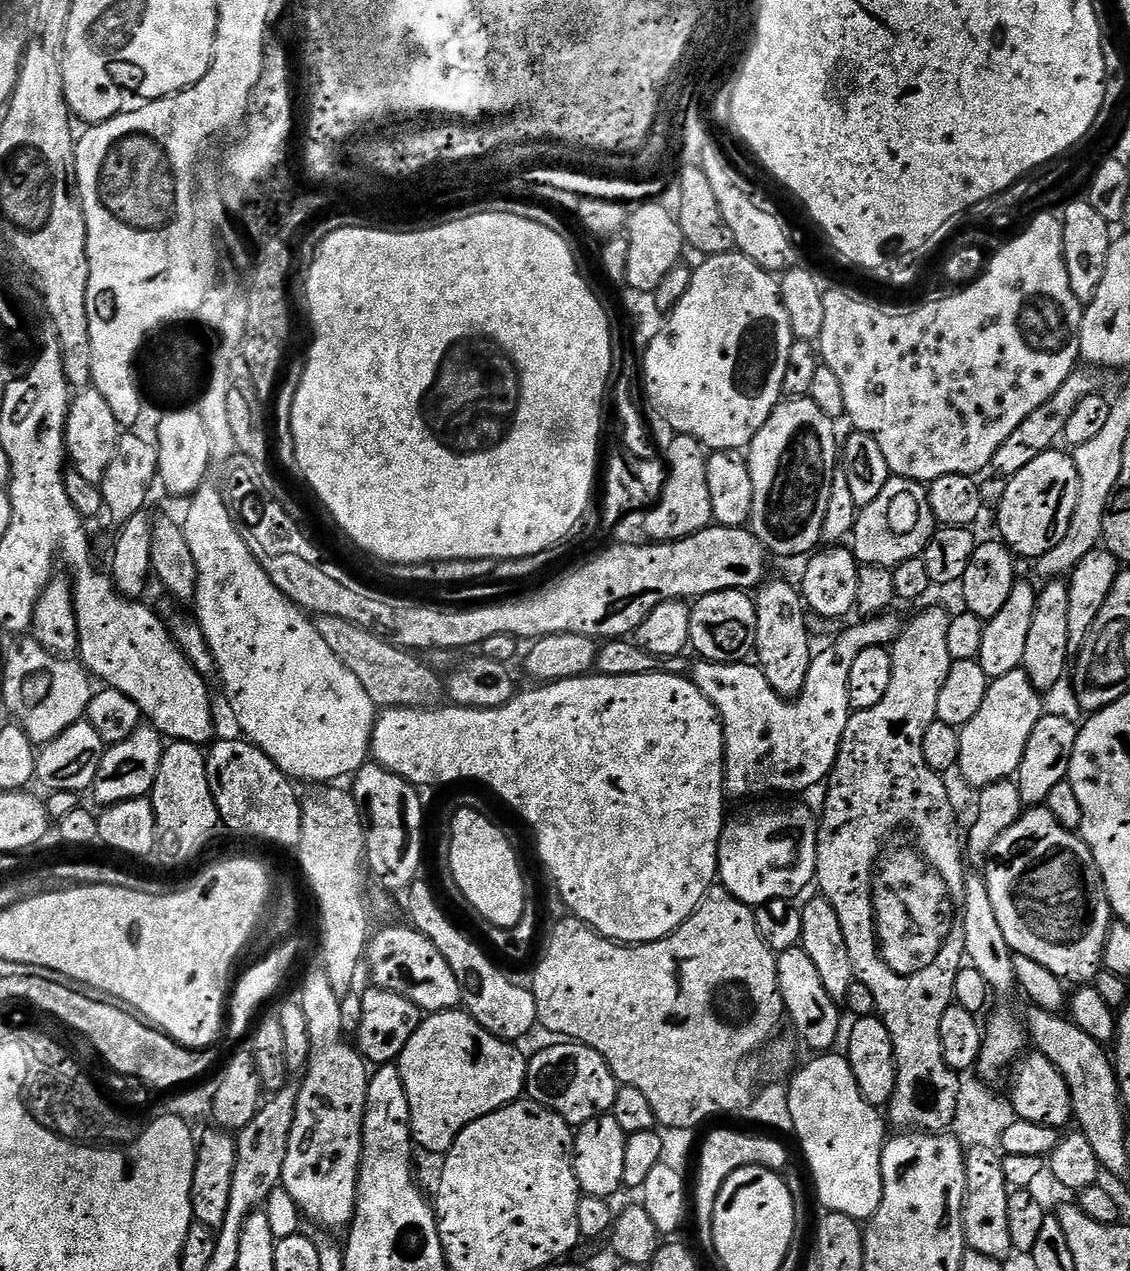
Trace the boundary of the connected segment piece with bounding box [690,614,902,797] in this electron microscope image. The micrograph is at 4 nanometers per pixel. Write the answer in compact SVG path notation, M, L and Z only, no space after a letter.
M890 615L861 619L853 628L848 628L840 637L835 637L824 654L812 657L802 690L792 699L779 696L774 689L758 682L758 668L755 663L714 664L710 660L696 662L690 679L711 704L723 729L724 790L729 797L768 796L771 792L808 792L819 784L821 787L827 781L836 764L846 726L854 711L848 689L850 666L854 658L858 658L858 654L868 648L891 645L899 636L902 620Z

